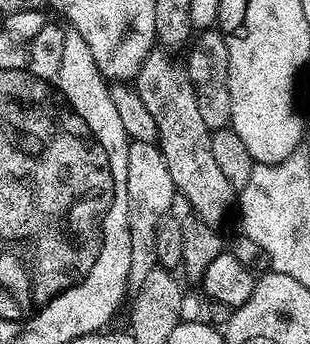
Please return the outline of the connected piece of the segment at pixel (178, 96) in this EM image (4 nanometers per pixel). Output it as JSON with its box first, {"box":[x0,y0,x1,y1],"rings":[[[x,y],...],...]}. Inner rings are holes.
{"box":[132,49,236,228],"rings":[[[155,49],[144,61],[138,74],[132,80],[133,90],[138,92],[140,101],[144,101],[144,109],[152,113],[158,130],[157,144],[164,153],[164,161],[168,161],[168,173],[172,173],[175,192],[188,199],[193,214],[203,219],[209,227],[221,228],[230,207],[236,203],[236,188],[224,177],[224,173],[216,166],[212,154],[211,131],[200,117],[200,109],[196,109],[196,93],[192,89],[190,79],[181,66],[176,67],[169,54]]]}

